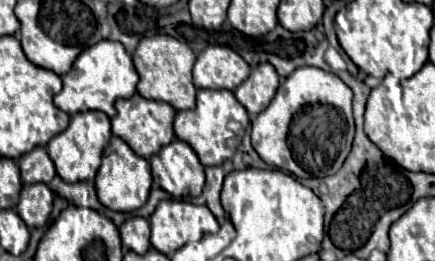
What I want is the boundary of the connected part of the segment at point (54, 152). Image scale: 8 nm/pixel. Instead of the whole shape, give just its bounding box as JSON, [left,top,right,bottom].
[47,112,111,182]

